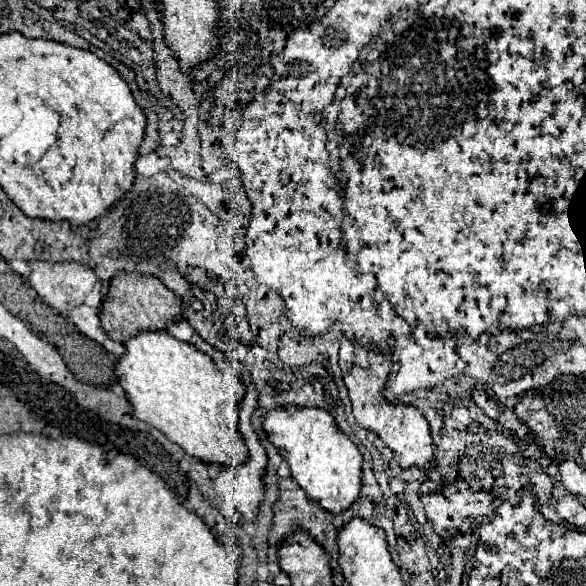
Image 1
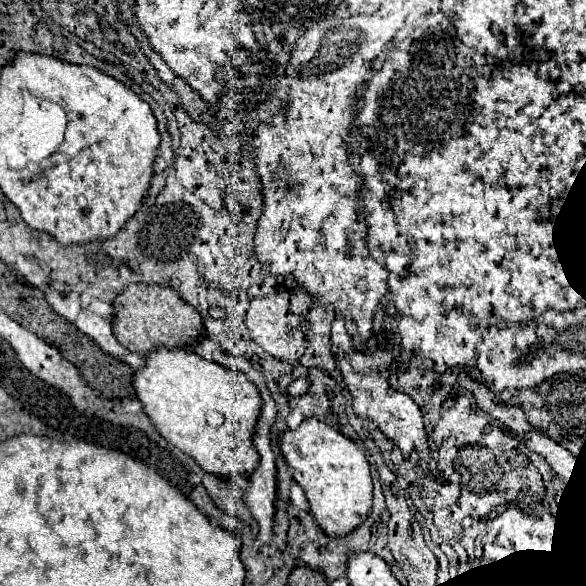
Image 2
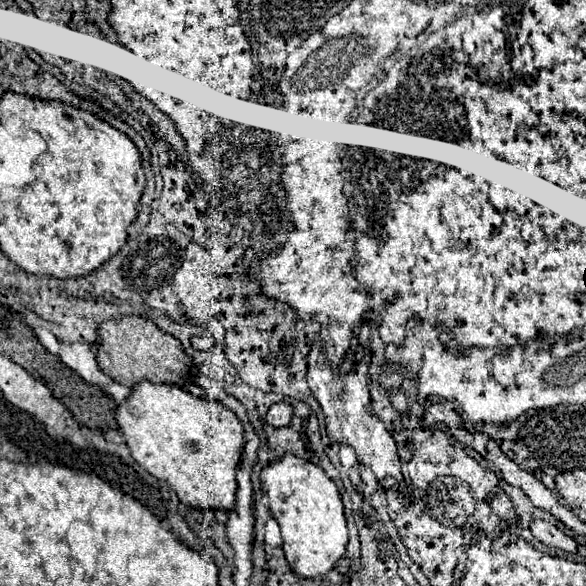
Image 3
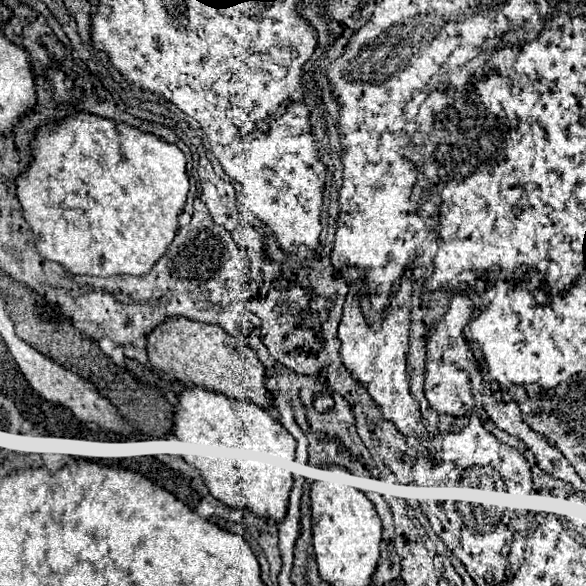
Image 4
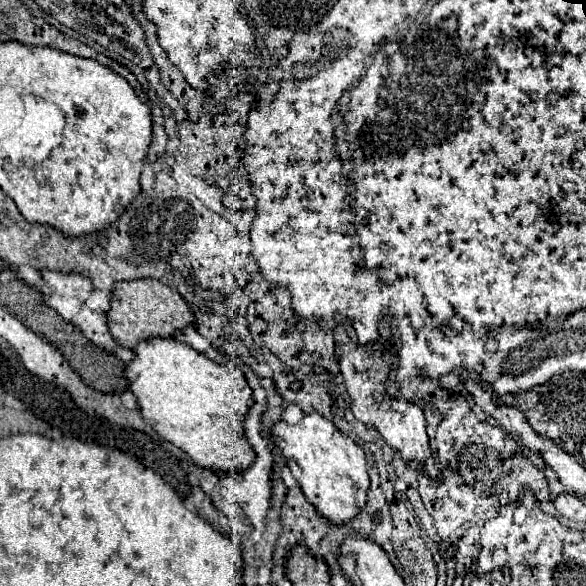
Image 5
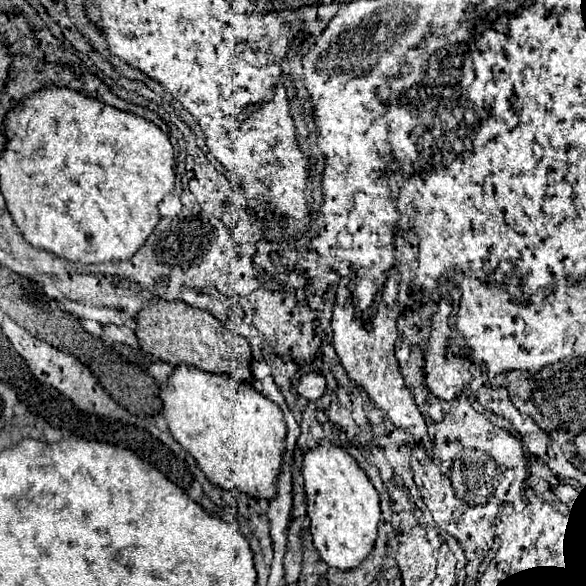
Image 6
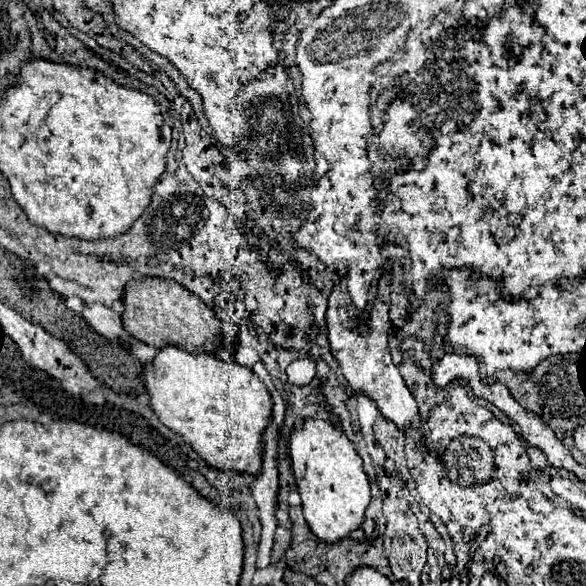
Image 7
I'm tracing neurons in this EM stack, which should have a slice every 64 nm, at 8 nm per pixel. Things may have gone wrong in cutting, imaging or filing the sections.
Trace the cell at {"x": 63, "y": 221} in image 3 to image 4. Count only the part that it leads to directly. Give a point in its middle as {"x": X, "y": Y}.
{"x": 104, "y": 199}

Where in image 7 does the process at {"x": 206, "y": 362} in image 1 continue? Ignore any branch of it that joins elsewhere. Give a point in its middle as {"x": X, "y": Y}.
{"x": 221, "y": 409}

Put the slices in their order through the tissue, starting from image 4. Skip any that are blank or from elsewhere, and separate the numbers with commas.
4, 6, 7, 3, 2, 5, 1

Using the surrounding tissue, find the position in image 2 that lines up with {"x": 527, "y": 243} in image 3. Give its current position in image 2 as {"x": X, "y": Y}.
{"x": 549, "y": 204}

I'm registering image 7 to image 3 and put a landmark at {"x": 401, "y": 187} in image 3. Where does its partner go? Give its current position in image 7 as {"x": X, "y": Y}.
{"x": 419, "y": 142}

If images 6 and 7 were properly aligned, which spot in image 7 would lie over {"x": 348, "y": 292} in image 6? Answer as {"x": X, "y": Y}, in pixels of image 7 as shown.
{"x": 343, "y": 283}

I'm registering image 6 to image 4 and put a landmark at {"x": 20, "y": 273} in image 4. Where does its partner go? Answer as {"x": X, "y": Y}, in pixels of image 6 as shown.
{"x": 9, "y": 263}

